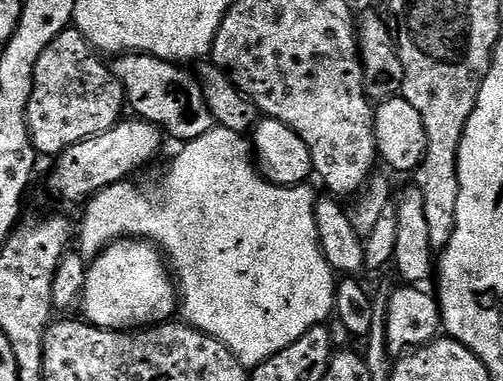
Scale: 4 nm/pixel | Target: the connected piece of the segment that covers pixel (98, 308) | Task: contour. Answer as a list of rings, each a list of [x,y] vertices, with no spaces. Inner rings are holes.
[[[119,239],[106,246],[89,262],[80,309],[86,312],[85,320],[101,329],[133,331],[149,326],[152,319],[158,323],[169,322],[173,318],[170,316],[176,313],[176,285],[161,248],[145,239]]]

